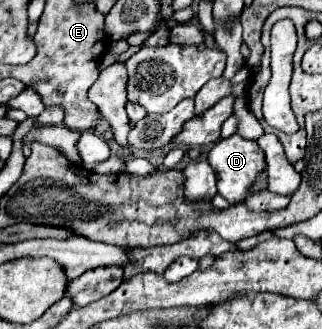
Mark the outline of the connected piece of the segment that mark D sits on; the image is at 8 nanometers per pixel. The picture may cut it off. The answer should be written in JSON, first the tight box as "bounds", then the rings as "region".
{"bounds":[208,134,266,202],"region":[[[232,134],[230,138],[218,140],[212,150],[208,152],[208,162],[218,178],[218,194],[224,196],[228,202],[240,202],[246,198],[248,188],[252,186],[258,172],[264,170],[266,160],[262,148],[254,140],[244,140],[238,134]]]}

